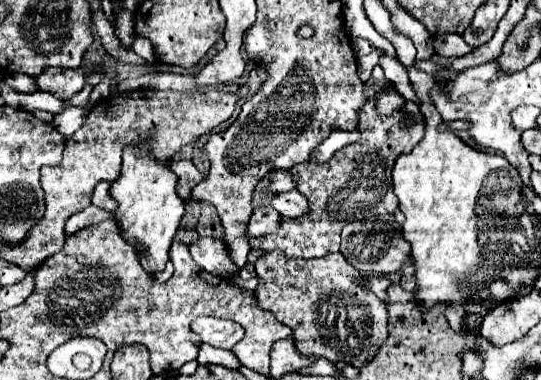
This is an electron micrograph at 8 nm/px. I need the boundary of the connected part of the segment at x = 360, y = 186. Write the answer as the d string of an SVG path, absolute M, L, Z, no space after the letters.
M371 95L359 109L357 129L361 131L361 141L339 149L329 161L301 163L289 169L291 177L295 179L295 189L301 191L309 201L309 213L295 219L281 217L279 231L249 239L251 249L279 249L285 251L287 257L323 257L331 251L339 251L339 235L345 223L395 213L397 199L391 183L393 163L399 155L409 153L421 141L423 123L407 127L405 109L393 111L391 115L381 115L377 111L375 95Z

